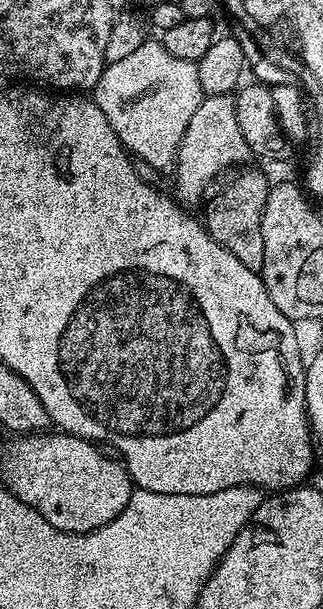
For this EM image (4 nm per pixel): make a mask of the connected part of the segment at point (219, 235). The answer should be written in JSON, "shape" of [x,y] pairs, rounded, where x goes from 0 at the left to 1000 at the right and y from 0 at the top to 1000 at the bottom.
{"shape":[[[759,279],[712,286],[644,322],[647,342],[628,351],[628,365],[641,384],[678,402],[690,402],[690,409],[703,409],[715,422],[737,425],[749,435],[765,435],[765,442],[805,448],[814,442],[814,343],[827,337],[839,294],[808,281]]]}

